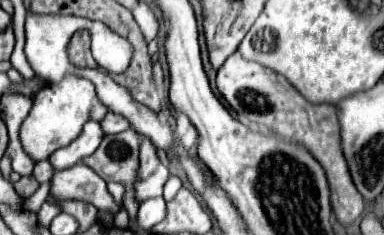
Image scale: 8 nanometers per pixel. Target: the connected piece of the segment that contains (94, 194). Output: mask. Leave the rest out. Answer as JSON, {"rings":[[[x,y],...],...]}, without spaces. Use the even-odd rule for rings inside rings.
{"rings":[[[82,162],[68,170],[54,172],[50,180],[50,196],[56,198],[58,202],[62,200],[90,202],[98,210],[110,210],[114,214],[124,210],[124,206],[118,204],[108,192],[106,182]]]}

